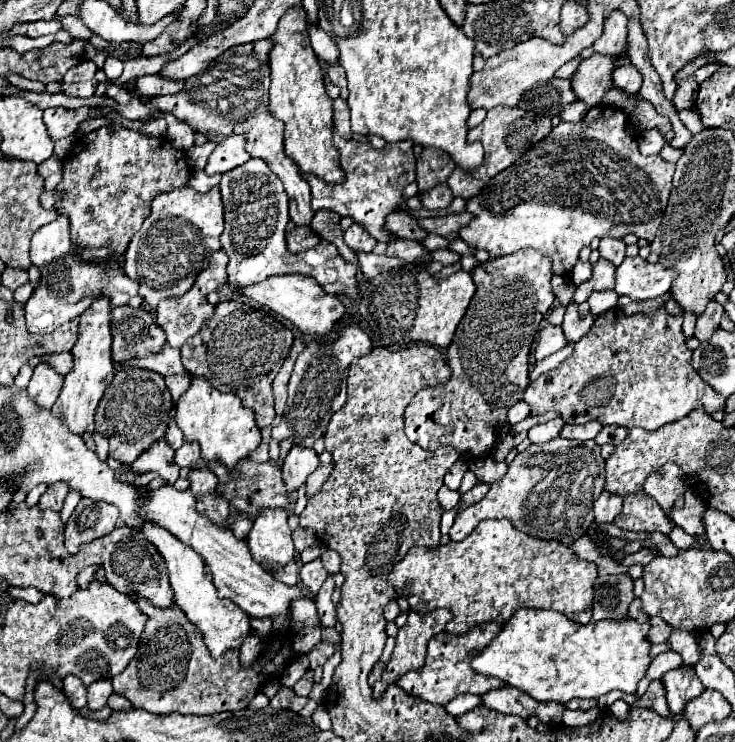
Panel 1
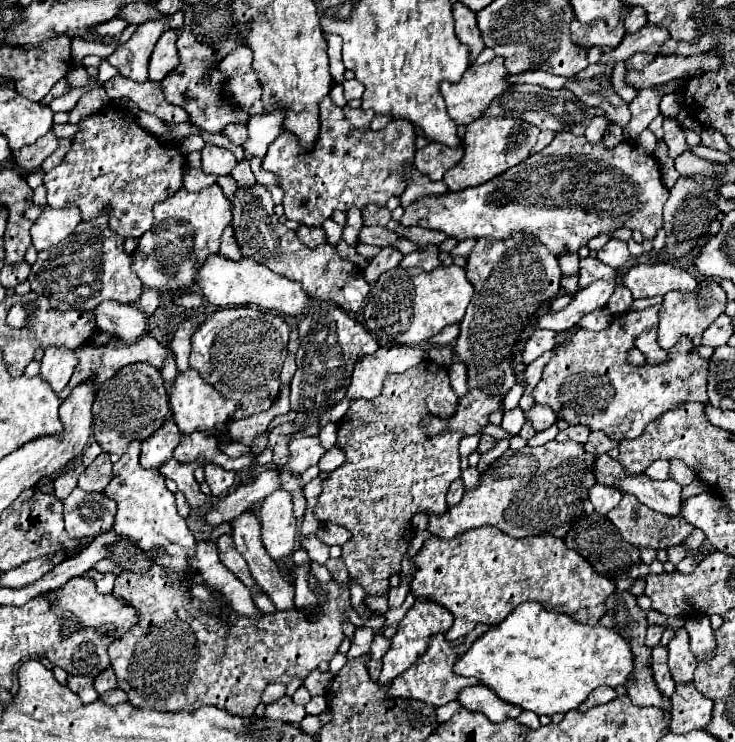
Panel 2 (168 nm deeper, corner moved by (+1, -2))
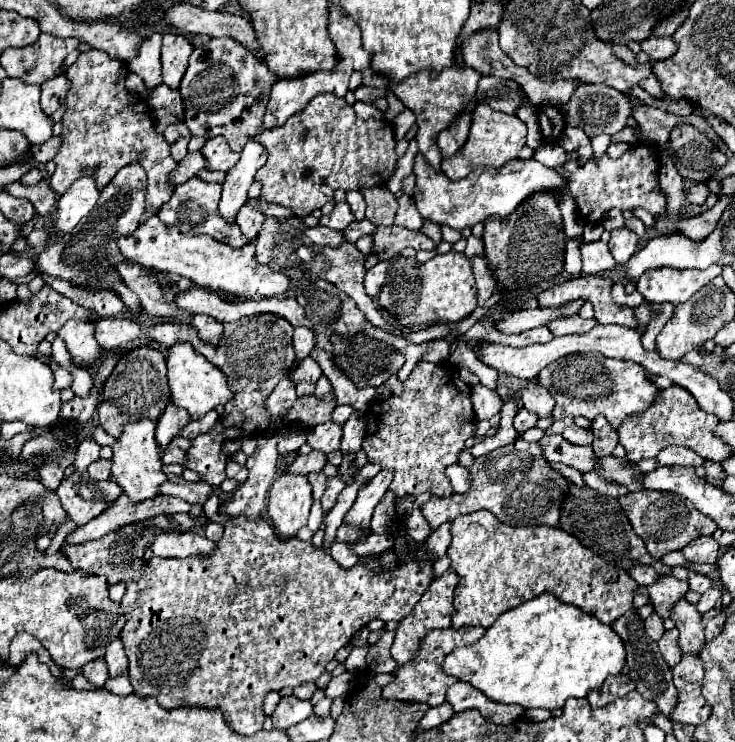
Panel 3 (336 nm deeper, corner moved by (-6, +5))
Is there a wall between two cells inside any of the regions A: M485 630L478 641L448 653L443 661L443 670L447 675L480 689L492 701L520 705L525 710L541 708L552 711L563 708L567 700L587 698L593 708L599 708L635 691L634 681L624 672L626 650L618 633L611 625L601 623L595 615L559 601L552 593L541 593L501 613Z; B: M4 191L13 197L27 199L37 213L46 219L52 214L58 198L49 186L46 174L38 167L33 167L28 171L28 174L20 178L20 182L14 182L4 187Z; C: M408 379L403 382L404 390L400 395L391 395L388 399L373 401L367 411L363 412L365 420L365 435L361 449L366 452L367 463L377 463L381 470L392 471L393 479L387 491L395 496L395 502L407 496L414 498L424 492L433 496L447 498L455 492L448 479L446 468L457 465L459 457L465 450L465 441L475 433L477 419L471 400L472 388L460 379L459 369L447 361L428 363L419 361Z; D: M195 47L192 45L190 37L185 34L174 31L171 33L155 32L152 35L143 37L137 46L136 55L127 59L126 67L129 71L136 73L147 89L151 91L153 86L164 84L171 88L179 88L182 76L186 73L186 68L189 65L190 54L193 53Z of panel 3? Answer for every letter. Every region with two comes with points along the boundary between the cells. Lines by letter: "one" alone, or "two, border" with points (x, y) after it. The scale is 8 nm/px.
A: two, border (623, 672), (609, 675), (587, 697)
B: two, border (46, 179), (41, 179), (32, 185), (20, 182)
C: one
D: two, border (163, 36), (160, 46), (160, 73), (163, 81)

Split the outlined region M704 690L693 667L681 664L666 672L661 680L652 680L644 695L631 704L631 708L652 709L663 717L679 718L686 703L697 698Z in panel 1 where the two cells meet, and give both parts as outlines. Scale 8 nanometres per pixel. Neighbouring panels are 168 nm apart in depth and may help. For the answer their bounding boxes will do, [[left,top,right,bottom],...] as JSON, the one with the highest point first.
[[661,664,705,718],[631,680,671,717]]

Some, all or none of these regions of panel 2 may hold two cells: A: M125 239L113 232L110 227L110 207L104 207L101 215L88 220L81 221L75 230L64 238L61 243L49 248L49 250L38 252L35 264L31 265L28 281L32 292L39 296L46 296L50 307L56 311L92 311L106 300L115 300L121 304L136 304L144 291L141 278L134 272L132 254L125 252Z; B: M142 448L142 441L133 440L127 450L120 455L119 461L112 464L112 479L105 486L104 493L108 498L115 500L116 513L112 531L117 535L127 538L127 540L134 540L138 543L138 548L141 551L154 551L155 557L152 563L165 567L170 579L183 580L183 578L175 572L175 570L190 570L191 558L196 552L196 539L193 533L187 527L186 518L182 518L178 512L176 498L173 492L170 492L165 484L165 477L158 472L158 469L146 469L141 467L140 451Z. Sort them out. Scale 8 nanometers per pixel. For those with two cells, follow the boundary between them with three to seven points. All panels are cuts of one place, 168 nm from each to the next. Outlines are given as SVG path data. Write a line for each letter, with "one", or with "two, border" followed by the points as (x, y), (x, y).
A: one
B: one

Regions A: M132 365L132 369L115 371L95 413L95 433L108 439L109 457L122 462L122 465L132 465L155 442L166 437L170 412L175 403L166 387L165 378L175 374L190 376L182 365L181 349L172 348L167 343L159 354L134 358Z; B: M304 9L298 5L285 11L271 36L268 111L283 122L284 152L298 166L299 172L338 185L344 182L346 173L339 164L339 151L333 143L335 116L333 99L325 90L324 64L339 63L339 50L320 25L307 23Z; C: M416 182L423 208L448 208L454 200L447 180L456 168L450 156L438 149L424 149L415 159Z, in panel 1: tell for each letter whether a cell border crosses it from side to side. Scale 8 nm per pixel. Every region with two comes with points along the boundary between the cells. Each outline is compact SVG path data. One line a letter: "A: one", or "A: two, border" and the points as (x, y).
A: two, border (133, 367), (138, 366), (152, 369), (164, 379)
B: two, border (307, 23), (306, 30), (310, 45), (323, 64)
C: two, border (446, 183), (443, 182), (435, 185), (428, 191), (419, 194)

